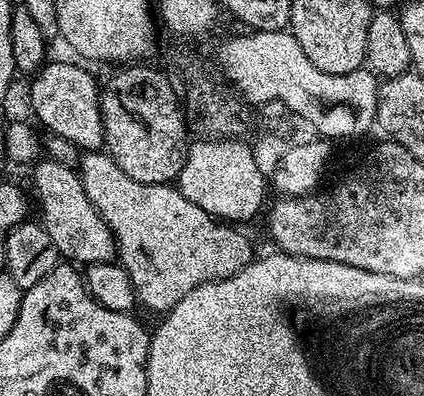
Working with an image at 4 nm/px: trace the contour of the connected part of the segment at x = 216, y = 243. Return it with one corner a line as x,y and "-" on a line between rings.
90,150
81,157
80,175
82,185
84,186
84,194
88,194
88,198
92,202
92,206
100,214
100,218
104,218
104,222
110,228
110,233
114,235
114,246
116,249
117,259
120,265
127,271
128,278
131,279
131,286
137,296
137,303
143,308
151,308
157,314
165,314
176,306
176,302
180,302
180,298
184,298
184,294
188,294
192,290
196,290
196,286
213,285
215,282
229,281
230,276
239,272
241,268
247,268
250,261
255,259
256,252
250,249
250,240
242,232
237,232
237,227
231,226
226,222
219,222
215,217
209,216
204,210
200,210
200,206
196,206
192,202
188,202
188,198
184,198
184,194
179,192
177,187
170,184
145,184
144,182
136,182
136,178
128,178
128,174
124,174
124,170
120,170
120,166
102,150

